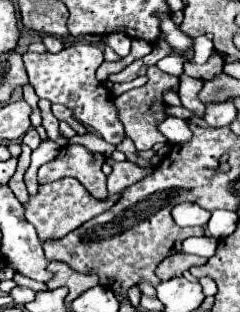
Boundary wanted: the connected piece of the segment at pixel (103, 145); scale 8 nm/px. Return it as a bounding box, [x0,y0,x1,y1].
[68,132,116,157]

